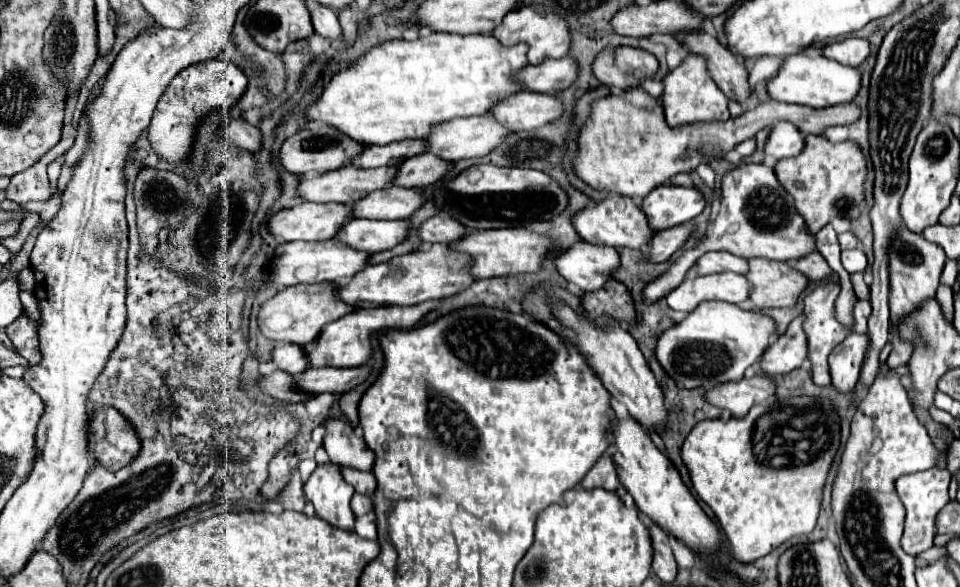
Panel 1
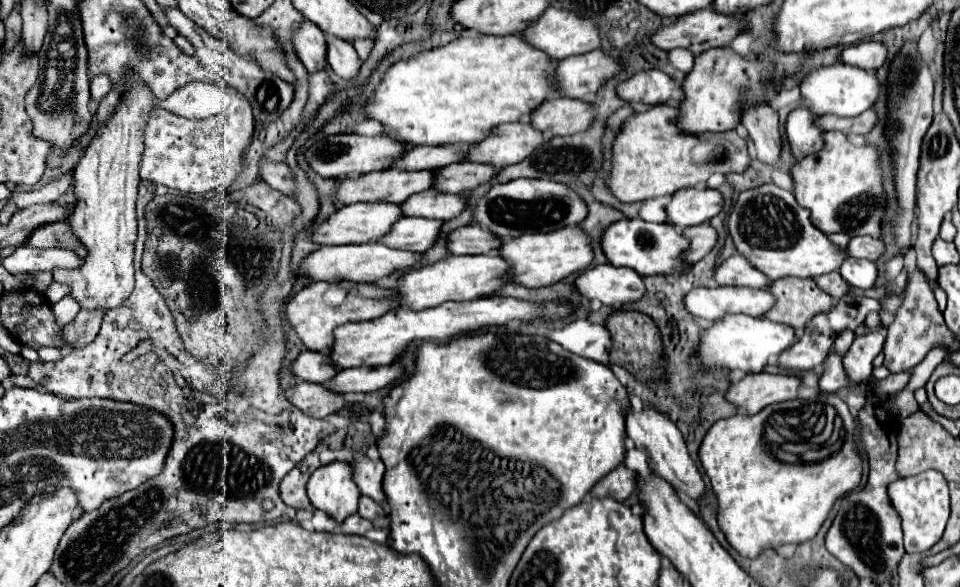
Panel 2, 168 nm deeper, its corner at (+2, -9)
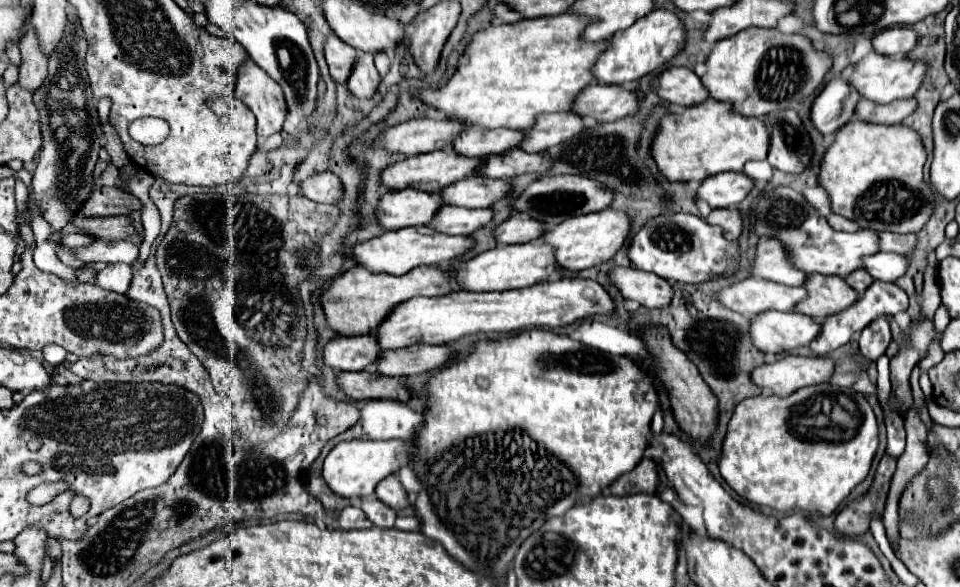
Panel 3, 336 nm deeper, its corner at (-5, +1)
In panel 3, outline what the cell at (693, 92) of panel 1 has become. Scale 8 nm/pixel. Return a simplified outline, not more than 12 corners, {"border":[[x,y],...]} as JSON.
{"border":[[803,35],[717,41],[709,97],[763,117],[817,91],[831,59]]}

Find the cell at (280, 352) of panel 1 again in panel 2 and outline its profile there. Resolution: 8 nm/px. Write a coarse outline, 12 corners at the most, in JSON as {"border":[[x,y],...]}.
{"border":[[304,351],[294,375],[326,385],[338,369],[328,353]]}

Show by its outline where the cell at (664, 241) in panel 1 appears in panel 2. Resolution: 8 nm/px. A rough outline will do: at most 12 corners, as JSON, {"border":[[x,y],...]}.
{"border":[[710,223],[688,227],[688,263],[704,259],[718,243]]}

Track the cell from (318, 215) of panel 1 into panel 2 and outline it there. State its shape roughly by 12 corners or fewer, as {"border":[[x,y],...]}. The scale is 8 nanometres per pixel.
{"border":[[394,203],[344,205],[312,239],[322,245],[378,241],[402,215]]}

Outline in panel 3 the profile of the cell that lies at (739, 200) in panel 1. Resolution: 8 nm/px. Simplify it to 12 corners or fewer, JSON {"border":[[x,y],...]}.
{"border":[[791,187],[755,203],[755,235],[803,273],[847,277],[877,253],[873,231],[835,231]]}

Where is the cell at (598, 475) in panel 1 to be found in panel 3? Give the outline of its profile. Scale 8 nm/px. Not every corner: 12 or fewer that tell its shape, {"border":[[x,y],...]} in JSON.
{"border":[[653,459],[609,485],[613,495],[655,493],[657,467]]}

